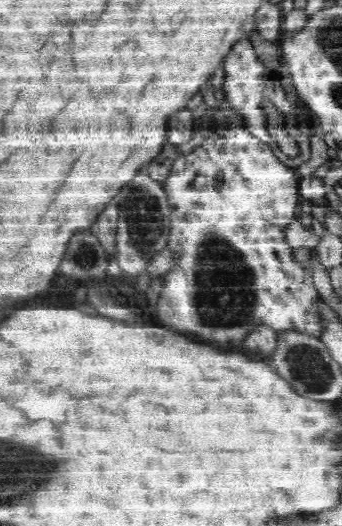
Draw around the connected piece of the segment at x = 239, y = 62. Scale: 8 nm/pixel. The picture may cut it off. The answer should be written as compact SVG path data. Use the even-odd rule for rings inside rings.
M247 35L241 37L241 39L237 39L237 43L233 43L231 51L227 53L227 57L223 59L223 62L224 71L226 72L224 82L225 97L233 105L233 108L239 110L239 114L245 116L247 128L255 136L259 136L261 140L267 142L279 158L287 161L285 164L296 168L304 161L307 161L312 151L309 149L310 145L307 138L302 137L299 131L297 131L298 122L295 118L295 111L289 100L287 100L287 96L285 96L280 75L276 70L272 70L265 62L261 61ZM269 108L274 108L274 111L280 115L284 131L295 142L296 147L299 147L299 153L290 156L287 152L281 150L279 142L273 138L273 134L269 130Z

